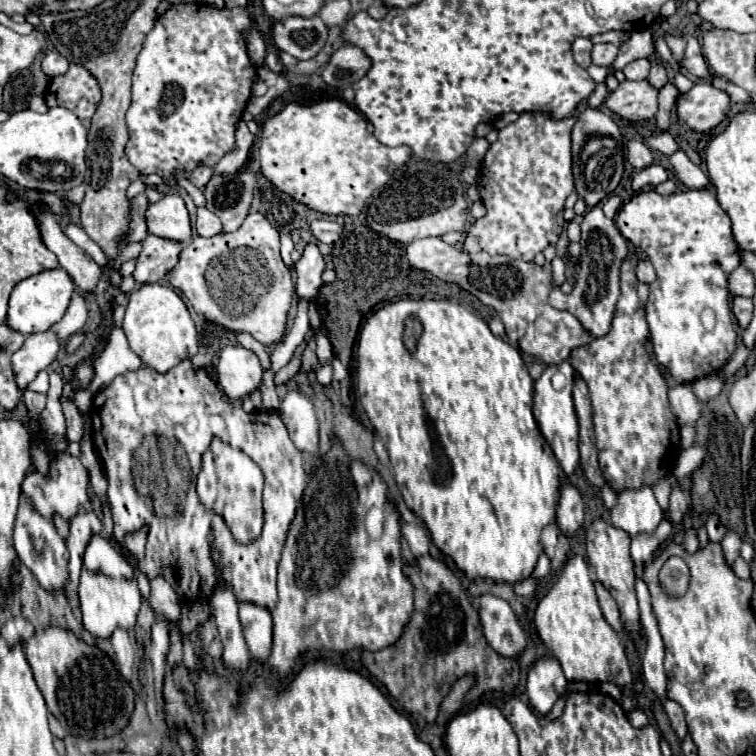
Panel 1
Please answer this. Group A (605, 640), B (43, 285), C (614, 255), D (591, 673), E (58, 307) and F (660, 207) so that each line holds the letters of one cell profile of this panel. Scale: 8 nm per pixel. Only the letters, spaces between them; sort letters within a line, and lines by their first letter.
A D
B E
C
F

